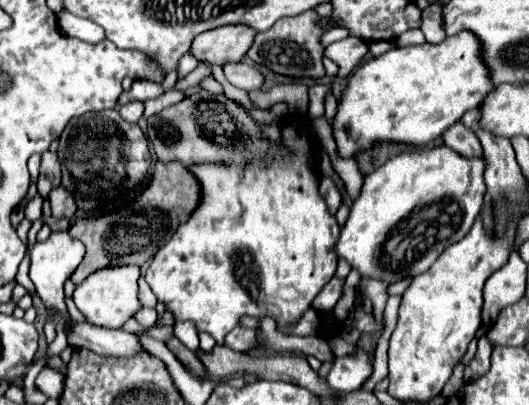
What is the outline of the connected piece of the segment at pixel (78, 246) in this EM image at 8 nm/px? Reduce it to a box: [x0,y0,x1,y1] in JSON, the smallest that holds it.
[30,231,84,323]

